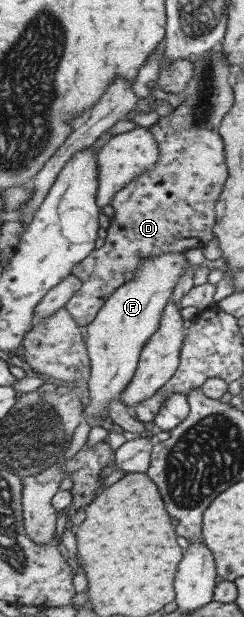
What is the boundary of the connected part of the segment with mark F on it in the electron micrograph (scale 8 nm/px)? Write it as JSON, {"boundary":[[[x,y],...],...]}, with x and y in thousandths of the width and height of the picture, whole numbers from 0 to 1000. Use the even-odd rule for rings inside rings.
{"boundary":[[[750,408],[619,415],[566,433],[553,449],[480,467],[410,498],[389,517],[357,528],[352,564],[373,601],[361,618],[369,648],[348,673],[430,677],[443,653],[492,647],[492,637],[549,609],[586,561],[652,533],[668,502],[770,433],[791,431]]]}

